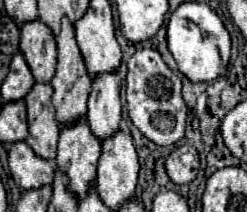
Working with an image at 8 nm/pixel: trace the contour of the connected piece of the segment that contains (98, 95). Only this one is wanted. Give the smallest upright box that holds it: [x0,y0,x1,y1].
[86,74,122,140]

